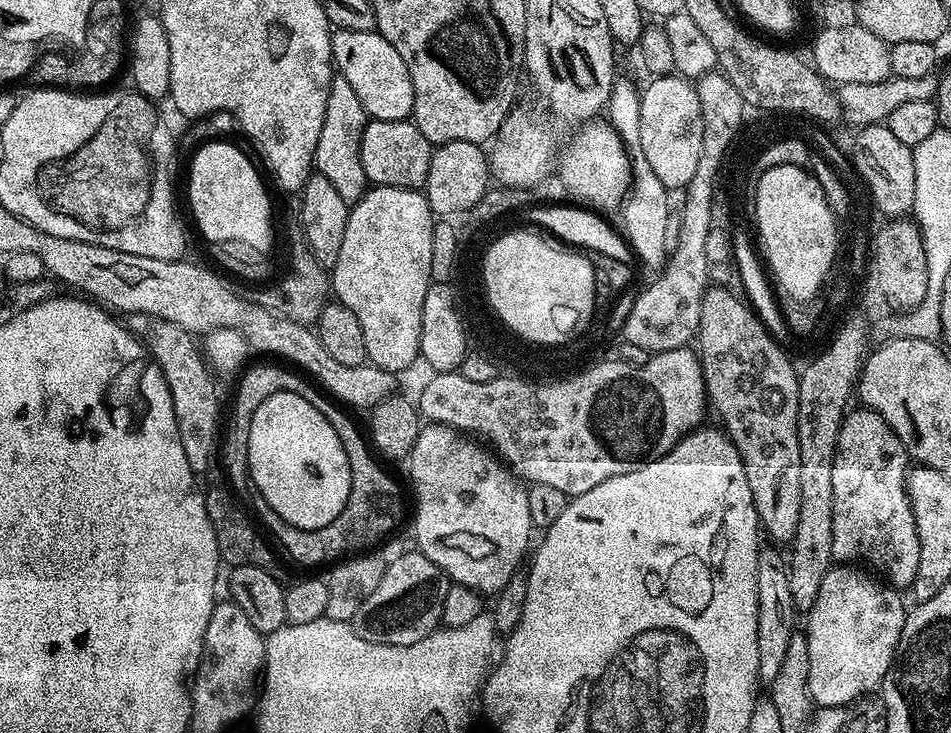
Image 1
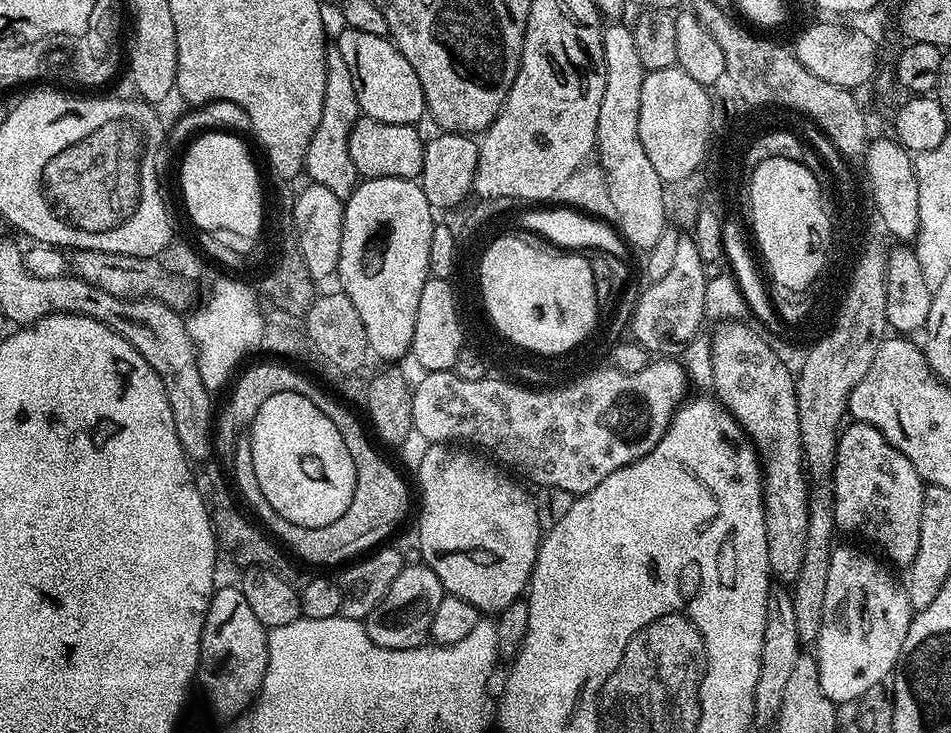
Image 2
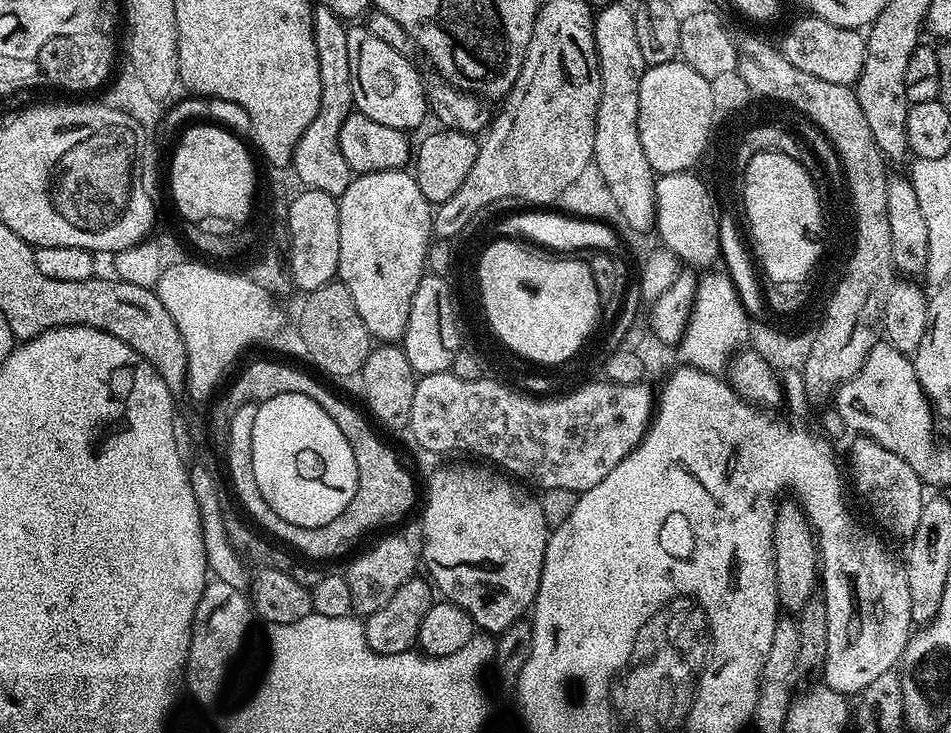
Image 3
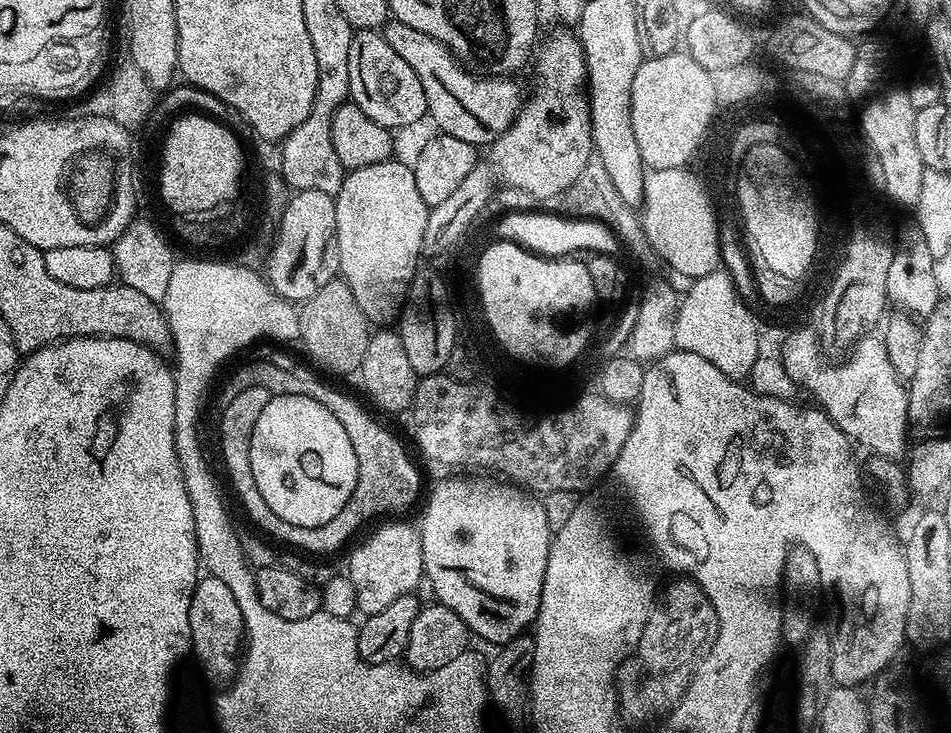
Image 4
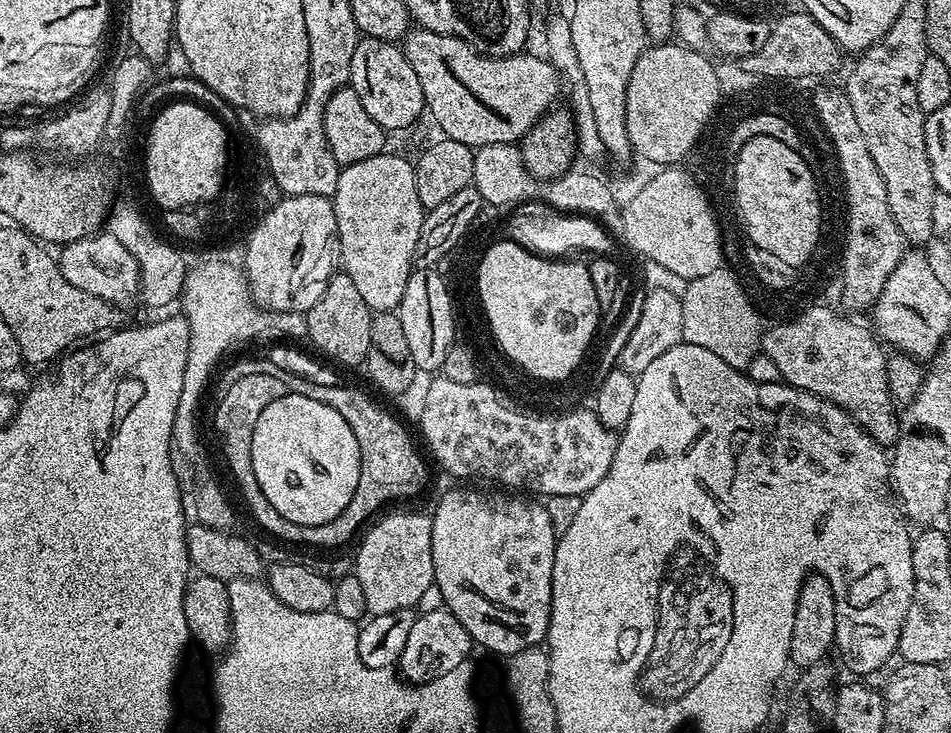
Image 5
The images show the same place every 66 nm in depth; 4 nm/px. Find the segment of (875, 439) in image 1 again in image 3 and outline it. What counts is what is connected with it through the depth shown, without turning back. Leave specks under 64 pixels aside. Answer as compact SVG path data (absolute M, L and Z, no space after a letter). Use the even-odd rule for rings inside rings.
M856 436L853 439L852 453L848 456L848 464L852 467L850 472L850 484L856 487L856 492L864 496L866 503L872 507L876 520L888 532L896 536L911 537L912 532L918 526L918 518L922 518L922 510L926 503L926 485L924 481L910 470L894 450L886 450L886 446L878 446L868 436Z

